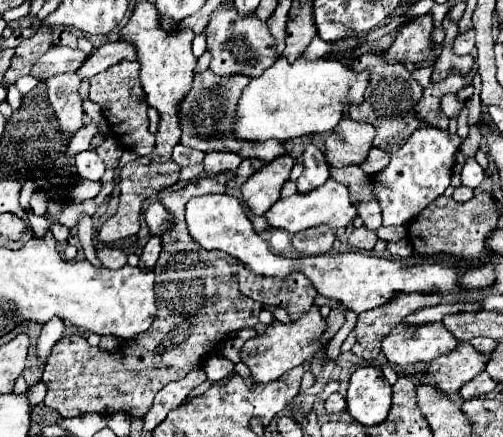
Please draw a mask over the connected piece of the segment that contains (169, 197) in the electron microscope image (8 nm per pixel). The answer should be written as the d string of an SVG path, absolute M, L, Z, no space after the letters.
M246 159L234 171L226 171L210 179L200 177L198 183L190 183L178 191L162 191L158 195L172 215L172 229L162 235L162 253L158 263L184 263L178 267L166 265L156 273L158 317L146 333L128 341L128 345L124 345L118 353L106 353L100 347L90 347L84 335L62 337L54 345L42 373L42 381L48 387L44 399L46 407L56 409L62 417L76 417L82 413L114 415L120 411L130 417L144 417L152 407L156 393L164 385L184 379L228 333L254 327L258 323L262 305L240 293L236 281L238 259L222 251L202 249L186 229L184 207L194 195L226 193L230 187L240 187L262 165L264 163L260 159Z

